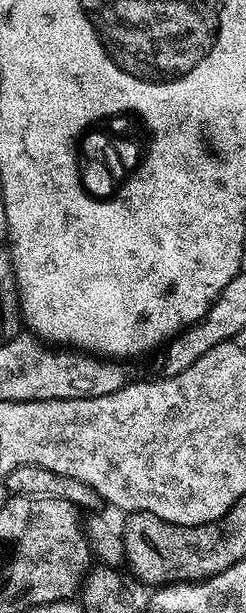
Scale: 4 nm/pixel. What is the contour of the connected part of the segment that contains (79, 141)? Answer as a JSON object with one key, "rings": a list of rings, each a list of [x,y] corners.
{"rings":[[[112,109],[112,113],[100,113],[100,117],[84,121],[80,133],[72,137],[72,169],[76,169],[80,193],[88,201],[96,201],[96,205],[116,201],[132,185],[132,177],[144,169],[148,153],[152,153],[152,125],[148,125],[148,117],[140,109]]]}

